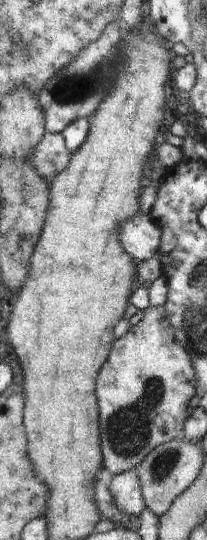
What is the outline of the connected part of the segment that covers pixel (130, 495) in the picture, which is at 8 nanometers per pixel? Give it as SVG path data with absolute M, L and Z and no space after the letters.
M138 467L132 468L128 472L115 474L108 487L110 494L112 494L112 500L120 508L120 512L126 512L126 514L134 516L135 519L146 508L136 470Z

